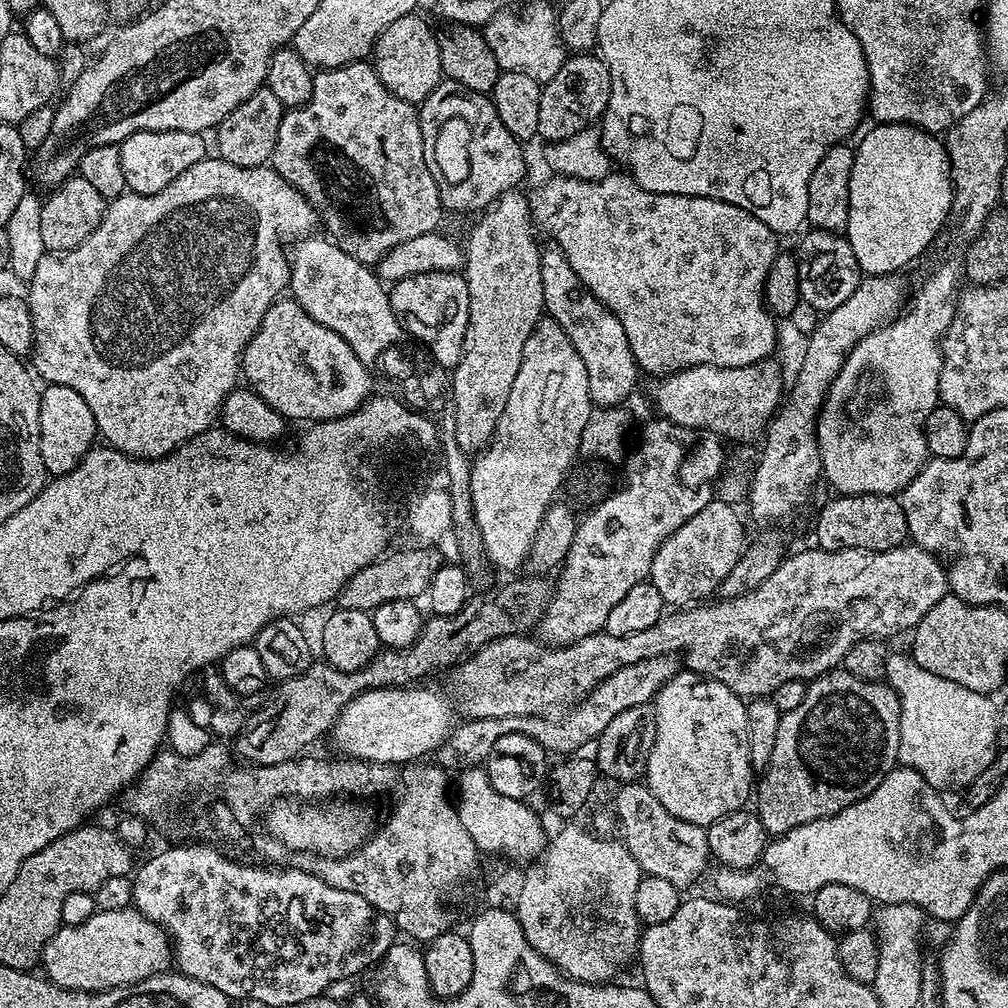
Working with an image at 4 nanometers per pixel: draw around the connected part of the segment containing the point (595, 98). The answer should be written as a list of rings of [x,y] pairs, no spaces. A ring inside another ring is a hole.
[[[591,51],[577,52],[564,61],[554,78],[543,81],[538,102],[537,137],[554,142],[568,142],[589,126],[595,125],[608,108],[610,70],[599,55]],[[596,120],[596,123],[594,123]]]

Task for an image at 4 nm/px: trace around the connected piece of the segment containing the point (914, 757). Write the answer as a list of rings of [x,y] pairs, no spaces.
[[[893,651],[884,667],[884,676],[889,688],[893,688],[900,699],[900,754],[899,763],[905,768],[913,768],[927,778],[928,783],[937,790],[952,788],[956,780],[971,781],[973,777],[988,766],[996,756],[996,708],[988,698],[964,698],[956,700],[958,689],[954,682],[922,670],[911,655]]]

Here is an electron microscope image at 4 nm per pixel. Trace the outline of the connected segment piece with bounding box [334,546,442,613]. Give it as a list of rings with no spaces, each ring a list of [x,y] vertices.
[[[414,546],[410,552],[396,552],[385,555],[373,564],[367,564],[362,570],[355,572],[344,583],[344,589],[336,597],[336,608],[349,608],[350,610],[362,610],[371,613],[372,609],[382,606],[382,602],[394,602],[395,600],[416,600],[429,591],[435,574],[442,565],[439,547]]]

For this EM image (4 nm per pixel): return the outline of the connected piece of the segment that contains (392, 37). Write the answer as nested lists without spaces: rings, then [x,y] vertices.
[[[409,14],[390,22],[386,30],[380,32],[376,46],[370,53],[370,63],[376,69],[378,78],[408,104],[419,104],[435,90],[442,79],[438,36],[420,14]]]

